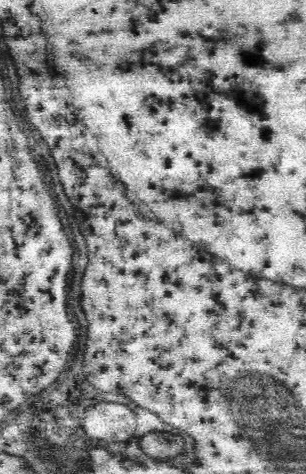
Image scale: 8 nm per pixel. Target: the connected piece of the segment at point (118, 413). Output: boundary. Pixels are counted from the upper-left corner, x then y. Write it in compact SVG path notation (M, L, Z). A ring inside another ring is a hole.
M100 402L86 410L82 426L88 436L114 444L128 440L136 432L137 414L125 404Z

